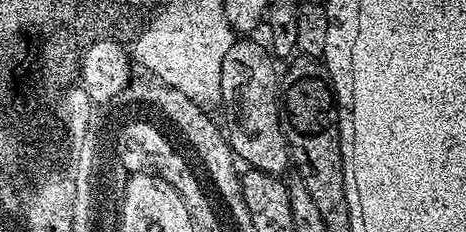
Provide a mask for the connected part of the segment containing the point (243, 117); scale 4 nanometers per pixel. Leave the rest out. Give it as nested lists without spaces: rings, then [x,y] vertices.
[[[236,38],[221,63],[221,111],[227,115],[226,131],[229,133],[231,151],[240,161],[244,160],[247,168],[256,168],[274,176],[283,174],[289,168],[289,149],[283,133],[283,121],[279,111],[279,94],[281,91],[281,76],[275,73],[276,57],[269,51],[266,43],[258,44],[253,38]]]

